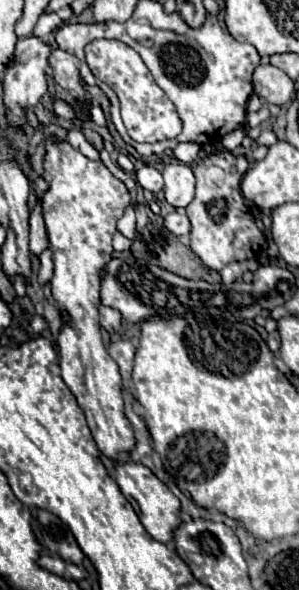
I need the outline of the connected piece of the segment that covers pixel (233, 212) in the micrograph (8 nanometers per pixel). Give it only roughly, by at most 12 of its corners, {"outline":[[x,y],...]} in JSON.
{"outline":[[195,163],[191,251],[215,271],[257,257],[263,233],[241,193],[249,163]]}

